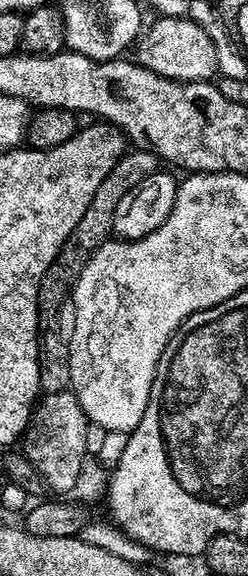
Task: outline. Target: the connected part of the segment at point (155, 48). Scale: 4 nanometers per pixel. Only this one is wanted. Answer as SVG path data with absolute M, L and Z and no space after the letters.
M160 16L155 20L157 22L149 30L147 27L135 43L136 55L134 58L139 65L144 66L147 70L152 70L163 78L173 78L176 82L206 82L217 77L215 45L203 27L192 22L188 17L166 18Z

